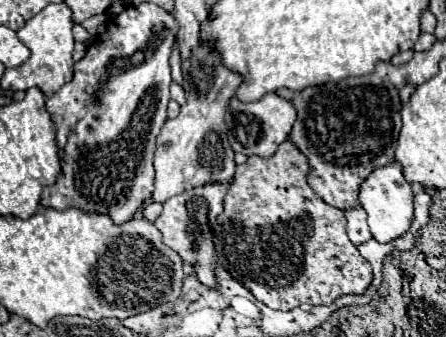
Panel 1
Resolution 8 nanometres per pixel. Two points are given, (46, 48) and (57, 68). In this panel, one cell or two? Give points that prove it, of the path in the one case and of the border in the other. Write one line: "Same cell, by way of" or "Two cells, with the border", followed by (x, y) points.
Same cell, by way of (56, 48)

